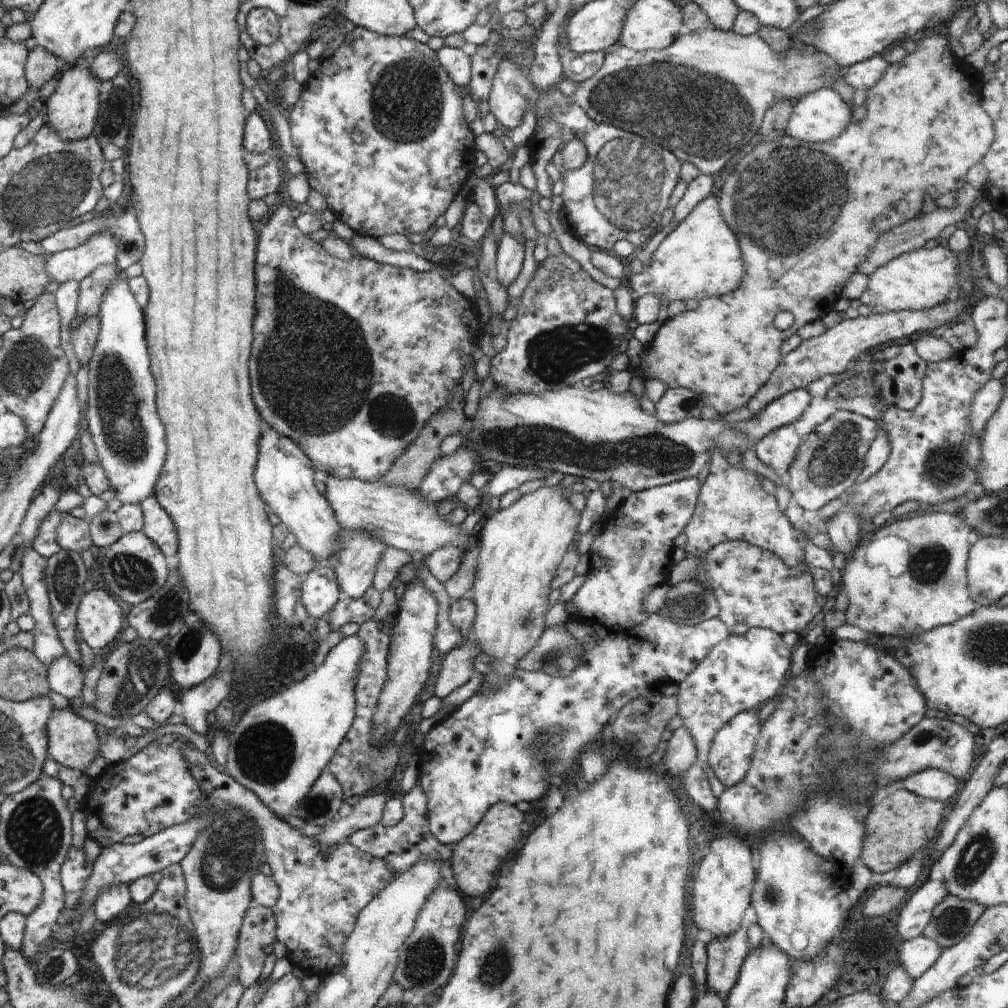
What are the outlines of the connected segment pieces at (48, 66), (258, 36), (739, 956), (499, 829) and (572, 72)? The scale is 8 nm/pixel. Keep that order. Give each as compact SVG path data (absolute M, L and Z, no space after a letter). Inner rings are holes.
M36 46L29 52L25 64L25 77L30 82L29 88L40 88L45 82L58 74L58 57Z
M252 9L247 14L245 25L250 38L265 47L278 40L278 16L270 9Z
M741 926L730 936L721 939L712 939L705 947L707 948L706 984L710 993L720 995L724 1000L730 994L732 987L736 984L739 972L746 956L751 951L746 940L748 928Z
M499 802L493 804L482 817L482 820L460 842L456 843L454 852L449 858L456 880L458 891L466 896L480 896L492 888L492 880L499 866L508 859L510 852L522 844L522 824L524 814L513 804Z
M574 51L570 52L570 54L564 54L561 62L564 64L562 77L570 79L576 84L587 81L600 70L605 56L604 51L580 53L578 56L574 54ZM570 56L574 56L574 58L570 58Z

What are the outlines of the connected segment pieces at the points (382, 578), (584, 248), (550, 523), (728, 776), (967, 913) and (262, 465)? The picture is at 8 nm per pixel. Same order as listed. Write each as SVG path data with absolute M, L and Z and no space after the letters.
M388 547L376 564L376 572L372 579L374 589L382 592L396 583L399 569L412 561L412 556L406 550Z
M554 195L551 197L551 200L552 204L551 209L548 212L548 219L550 225L552 225L554 237L559 240L563 252L575 259L580 264L580 267L582 267L583 270L586 270L586 273L588 273L594 281L612 290L617 288L620 283L624 281L618 280L618 278L612 278L612 276L606 276L604 272L600 272L600 270L591 263L592 248L566 231L566 228L559 217L564 207L564 199L562 196Z
M559 485L536 489L515 503L499 509L481 530L477 571L471 592L477 608L472 637L493 658L493 670L480 691L495 689L515 673L516 663L534 648L544 632L550 583L564 555L578 538L579 513Z
M759 709L742 711L716 732L707 756L707 763L714 772L712 779L717 788L734 786L745 777L755 751L756 739L760 734L762 722L758 720L758 712Z
M946 895L933 908L931 922L922 936L937 942L942 950L949 949L968 936L985 908L974 901Z
M268 426L260 436L262 438L258 440L258 464L254 472L258 492L266 506L270 507L296 536L297 543L323 563L326 557L340 549L337 536L341 528L336 522L329 500L314 485L316 471L312 468L307 454L304 454L299 444L291 438L277 433L276 429L268 430Z

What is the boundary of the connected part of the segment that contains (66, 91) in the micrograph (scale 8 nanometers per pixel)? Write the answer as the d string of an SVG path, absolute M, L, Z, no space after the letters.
M88 62L80 63L65 71L60 79L54 93L46 100L44 112L48 115L52 127L63 139L73 141L86 138L93 134L96 117L100 110L99 101L99 78L90 70Z

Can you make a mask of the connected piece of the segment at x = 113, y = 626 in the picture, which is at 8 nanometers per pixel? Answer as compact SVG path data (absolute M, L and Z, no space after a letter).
M94 589L81 598L77 608L77 629L88 648L102 648L126 627L126 615L104 589Z

